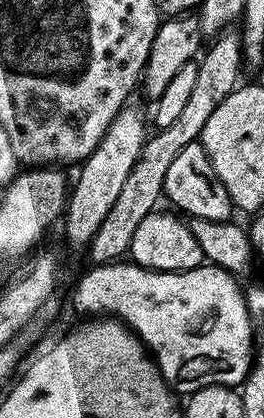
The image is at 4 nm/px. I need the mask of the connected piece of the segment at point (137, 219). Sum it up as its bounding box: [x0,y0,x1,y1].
[89,29,245,264]

